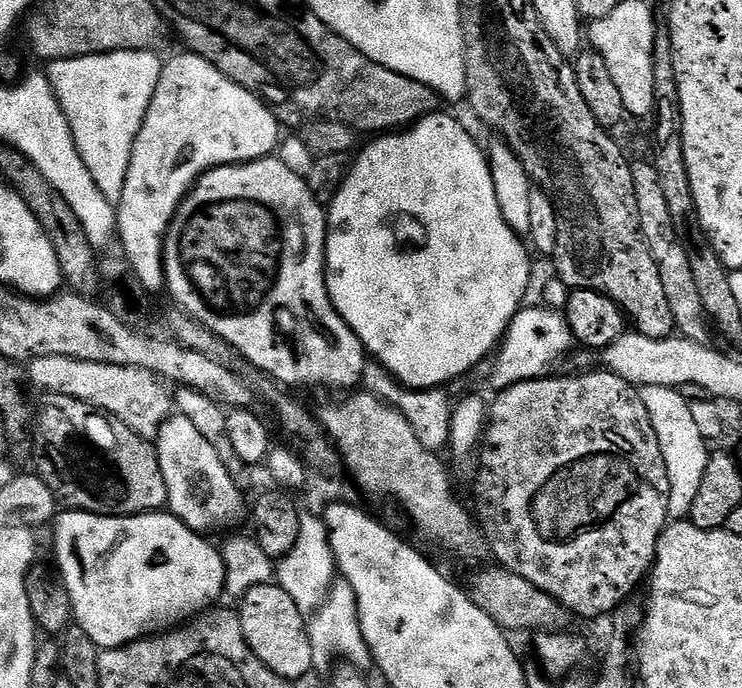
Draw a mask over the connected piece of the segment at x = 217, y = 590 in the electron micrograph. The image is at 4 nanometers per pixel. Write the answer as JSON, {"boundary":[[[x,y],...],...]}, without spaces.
{"boundary":[[[64,510],[55,517],[55,528],[55,567],[70,594],[75,623],[90,634],[101,650],[121,648],[123,644],[166,633],[209,611],[219,601],[216,599],[225,595],[226,570],[221,549],[215,548],[207,535],[190,530],[167,511],[146,512],[143,516],[99,516]]]}

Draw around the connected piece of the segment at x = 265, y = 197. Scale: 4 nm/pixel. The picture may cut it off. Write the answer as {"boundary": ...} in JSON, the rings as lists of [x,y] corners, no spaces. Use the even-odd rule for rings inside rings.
{"boundary":[[[265,158],[262,160],[250,160],[242,164],[223,164],[220,168],[208,169],[208,171],[197,180],[191,192],[189,192],[188,196],[181,202],[180,208],[176,211],[176,217],[172,219],[172,225],[168,227],[168,234],[164,238],[164,283],[166,285],[166,292],[169,292],[169,294],[180,303],[177,305],[179,305],[183,311],[187,312],[189,316],[193,316],[198,322],[202,322],[207,326],[211,332],[228,345],[229,349],[236,351],[237,348],[254,367],[261,368],[261,370],[268,375],[265,377],[271,378],[277,385],[289,386],[288,384],[293,384],[296,388],[304,388],[307,384],[313,384],[316,388],[333,388],[334,391],[340,392],[336,394],[344,394],[349,390],[355,389],[357,385],[361,383],[364,375],[366,353],[364,351],[364,343],[358,338],[358,334],[354,334],[354,330],[350,330],[350,326],[338,314],[338,310],[332,305],[332,299],[328,293],[328,283],[324,277],[324,251],[328,245],[328,217],[326,215],[326,208],[321,201],[317,200],[316,195],[310,190],[307,179],[305,179],[301,173],[299,176],[286,161],[276,159],[277,158]]]}

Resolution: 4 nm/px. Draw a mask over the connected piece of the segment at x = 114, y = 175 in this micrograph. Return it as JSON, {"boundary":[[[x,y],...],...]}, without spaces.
{"boundary":[[[113,52],[54,60],[47,68],[47,78],[67,116],[75,145],[91,178],[107,201],[119,205],[125,188],[130,154],[133,153],[138,130],[149,109],[149,104],[132,104],[134,94],[140,94],[140,80],[136,86],[132,80],[128,80],[128,70],[116,70],[116,56]]]}

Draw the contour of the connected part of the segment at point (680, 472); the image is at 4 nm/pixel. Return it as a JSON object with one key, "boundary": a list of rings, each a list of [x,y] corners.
{"boundary":[[[646,386],[640,388],[639,393],[646,406],[646,414],[654,426],[654,434],[658,434],[658,446],[662,446],[662,458],[670,478],[668,519],[672,522],[688,520],[690,506],[694,506],[694,498],[698,498],[698,486],[702,486],[702,474],[706,474],[710,455],[709,441],[698,430],[691,413],[689,397],[684,397],[683,391],[666,386]]]}

